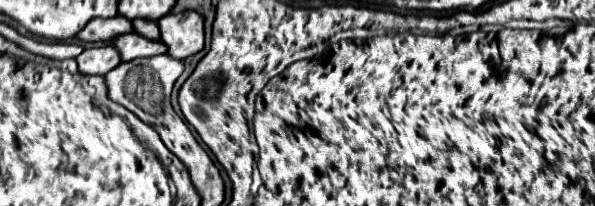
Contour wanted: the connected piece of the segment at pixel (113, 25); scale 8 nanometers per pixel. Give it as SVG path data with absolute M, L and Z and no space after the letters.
M114 16L114 18L92 18L84 30L80 30L76 36L82 42L100 42L100 40L112 40L118 34L132 32L132 22L124 16Z

